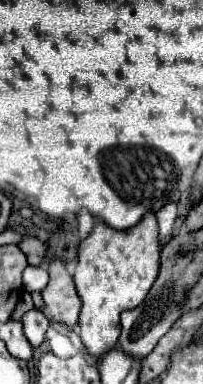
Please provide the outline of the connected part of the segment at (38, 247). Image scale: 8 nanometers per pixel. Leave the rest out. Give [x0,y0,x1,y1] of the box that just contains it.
[20,237,48,265]

